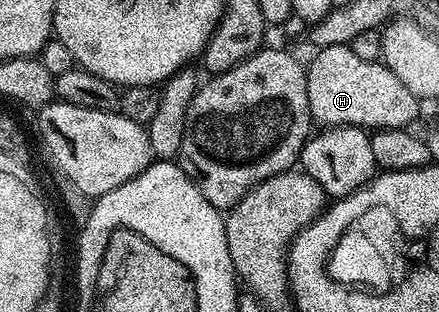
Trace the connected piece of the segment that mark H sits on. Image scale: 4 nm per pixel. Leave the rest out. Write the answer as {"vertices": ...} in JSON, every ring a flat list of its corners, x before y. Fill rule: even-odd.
{"vertices":[[326,46,315,51,316,55,312,58,312,63,307,63,306,69,308,72,308,95,310,96,310,112,312,113,313,123,319,124,324,128,333,126,359,126,369,132,377,130,402,130,411,127,412,121,420,114,421,99,414,96,414,92,410,92,410,88,406,88,406,84,402,84,402,80,398,80,398,76,394,76,394,72,390,72,390,68,385,66,383,61,371,62,370,60,362,60,356,56,350,46]]}

